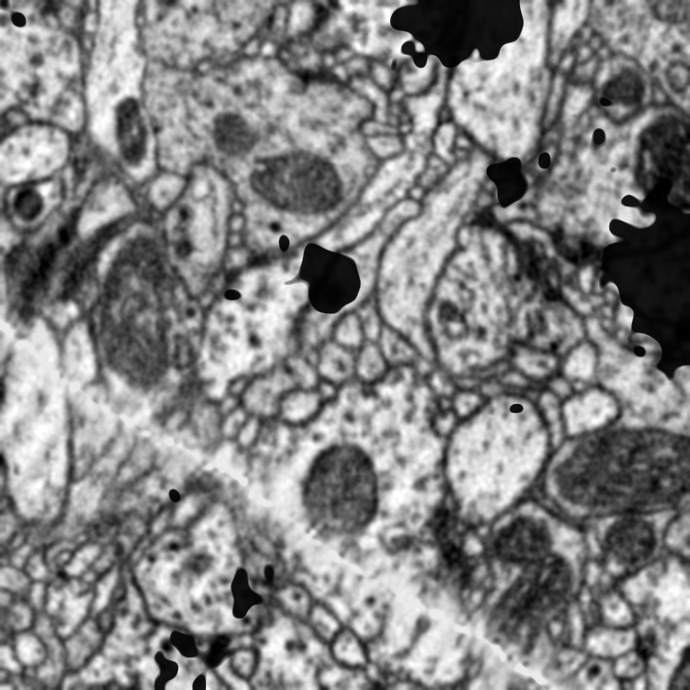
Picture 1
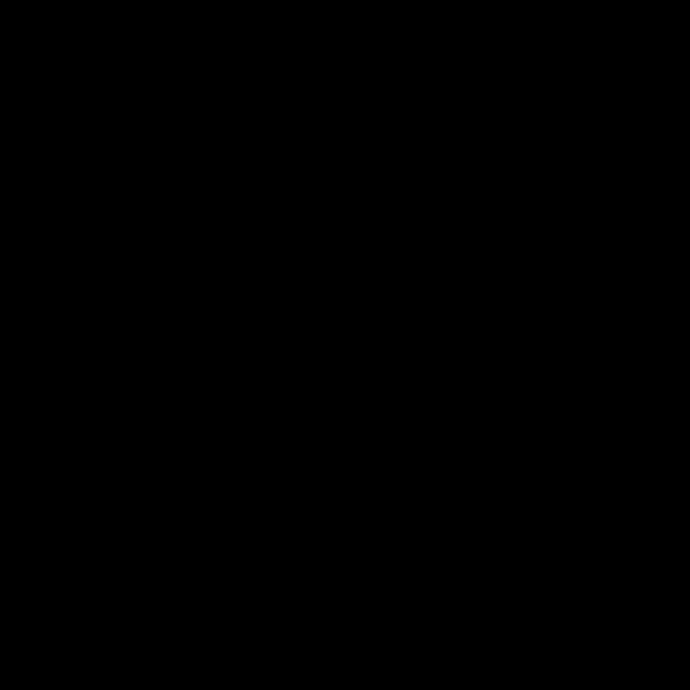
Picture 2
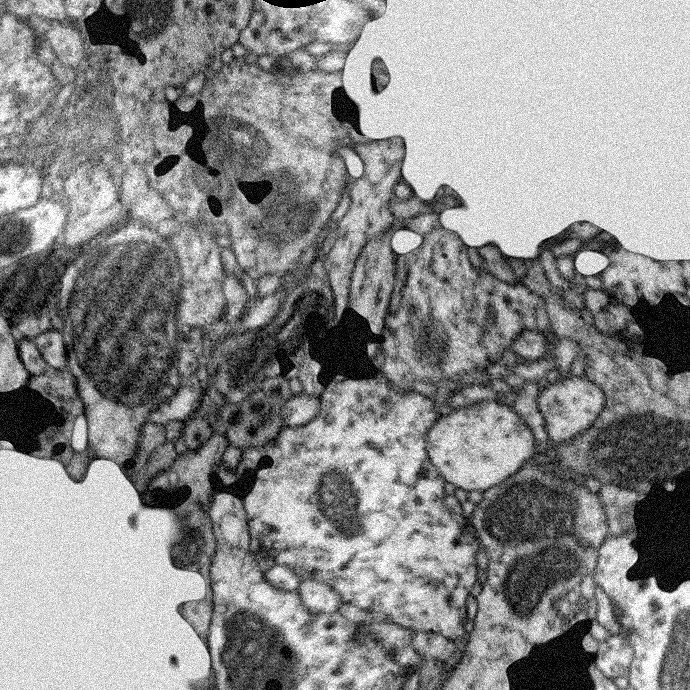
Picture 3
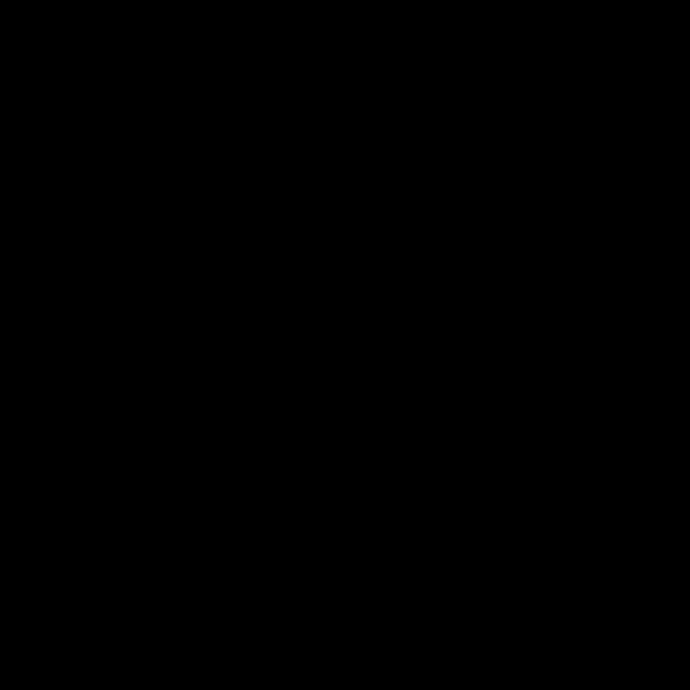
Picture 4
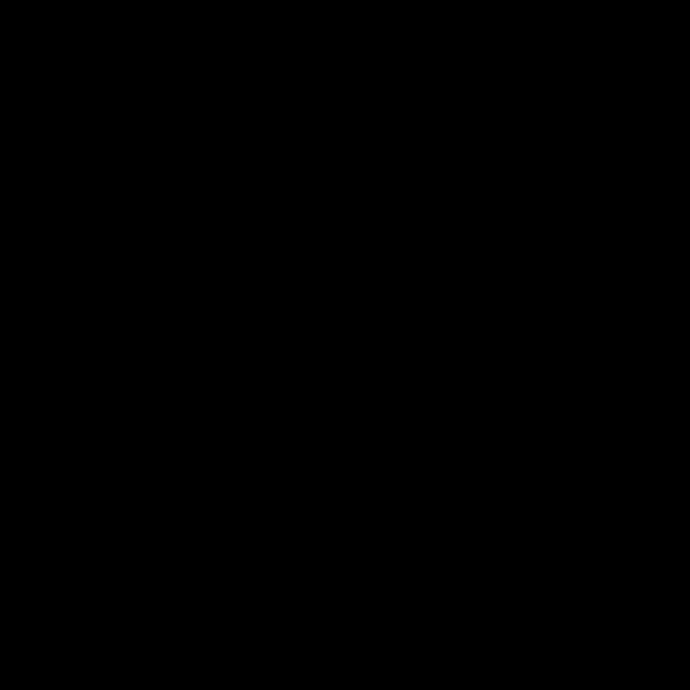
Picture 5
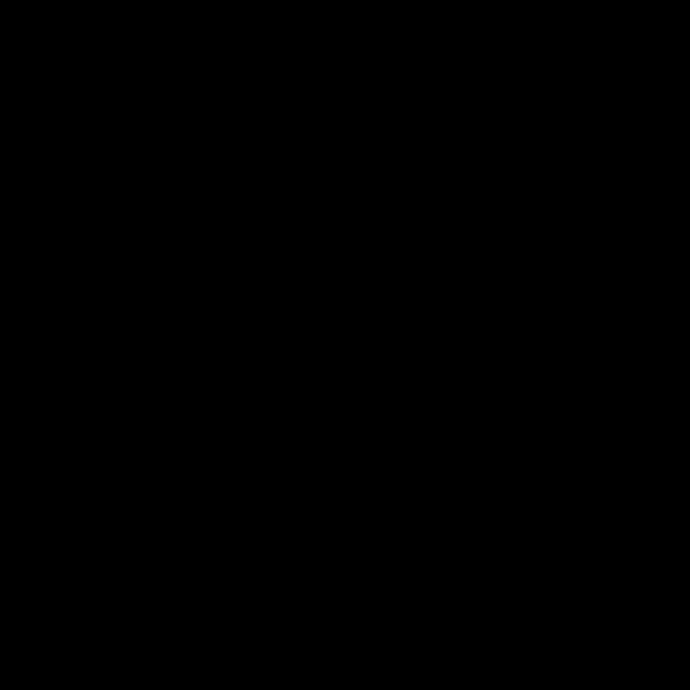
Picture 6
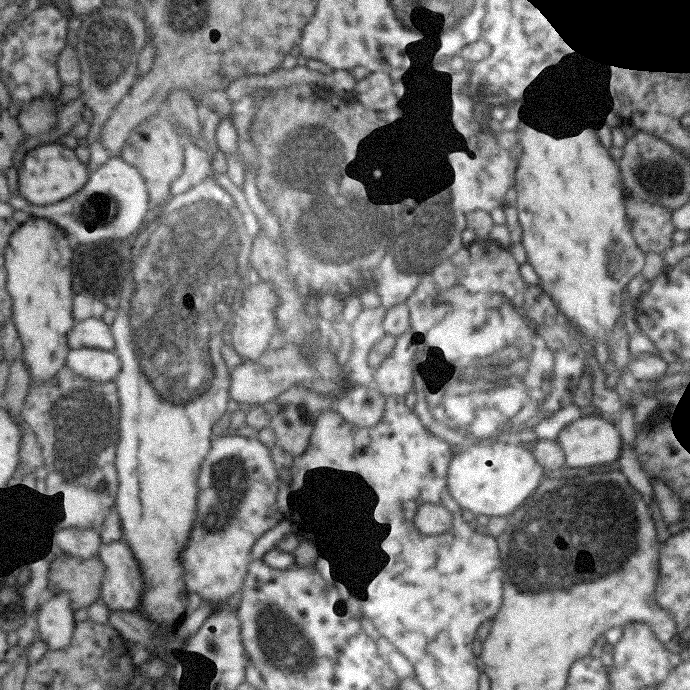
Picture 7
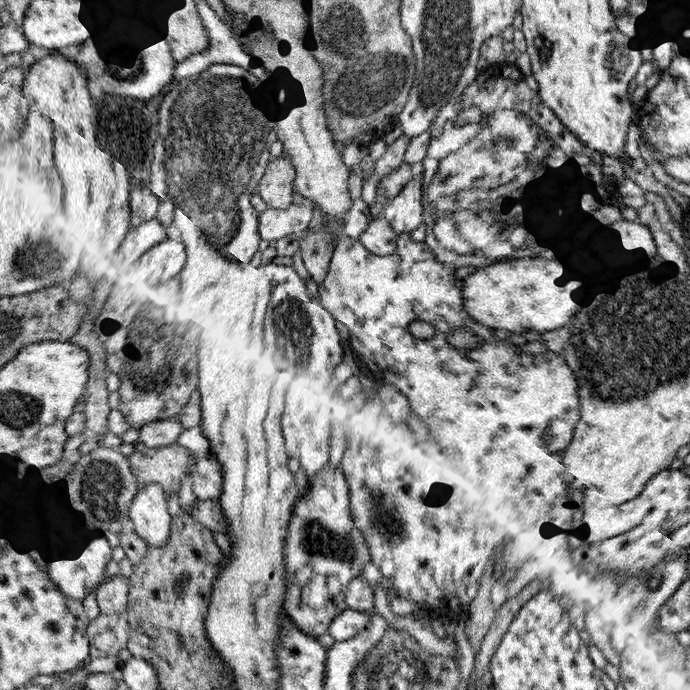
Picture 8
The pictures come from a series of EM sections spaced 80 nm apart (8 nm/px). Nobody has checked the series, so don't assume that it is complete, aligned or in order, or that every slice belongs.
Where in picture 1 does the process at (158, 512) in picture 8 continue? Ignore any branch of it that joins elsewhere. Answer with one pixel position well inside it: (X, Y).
(31, 651)

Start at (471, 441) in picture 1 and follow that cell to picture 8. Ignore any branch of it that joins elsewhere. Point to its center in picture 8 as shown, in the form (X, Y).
(523, 295)

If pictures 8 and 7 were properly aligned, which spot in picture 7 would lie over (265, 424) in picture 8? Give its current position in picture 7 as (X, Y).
(175, 555)

